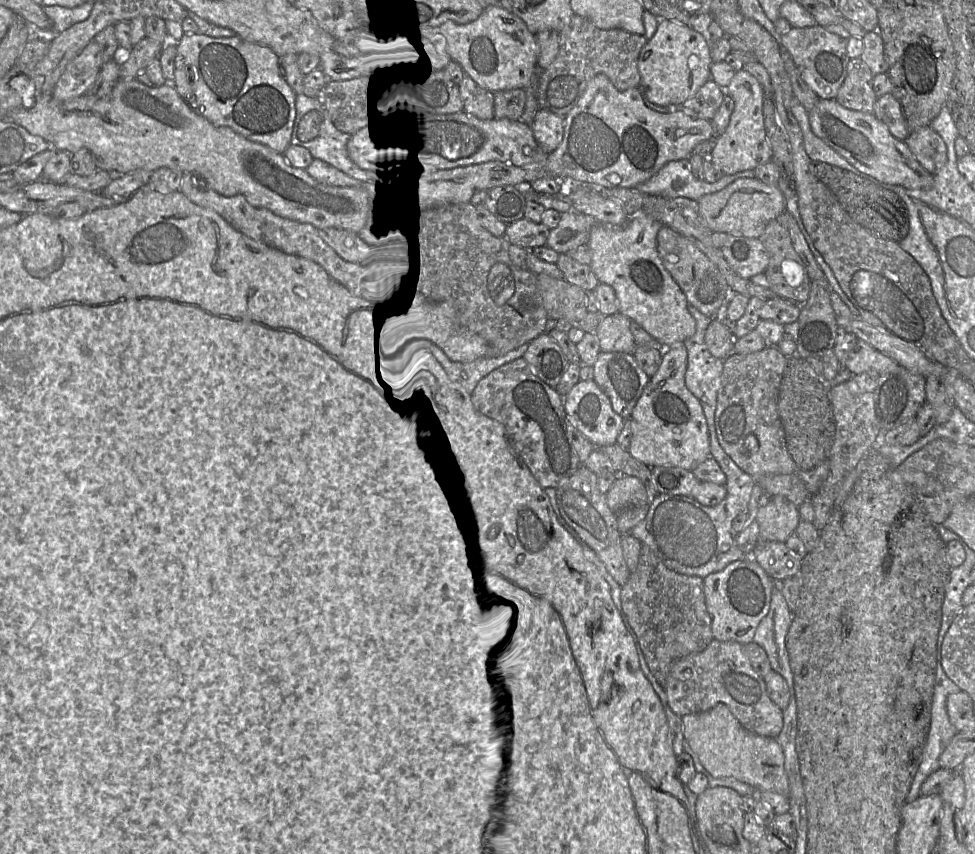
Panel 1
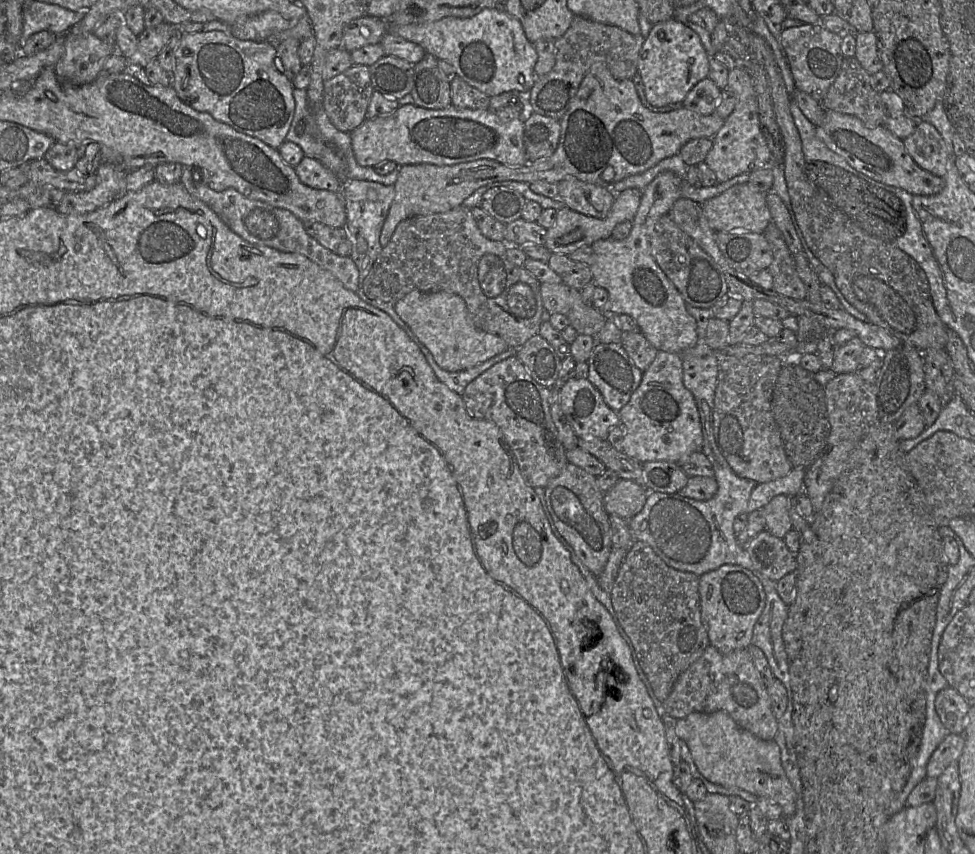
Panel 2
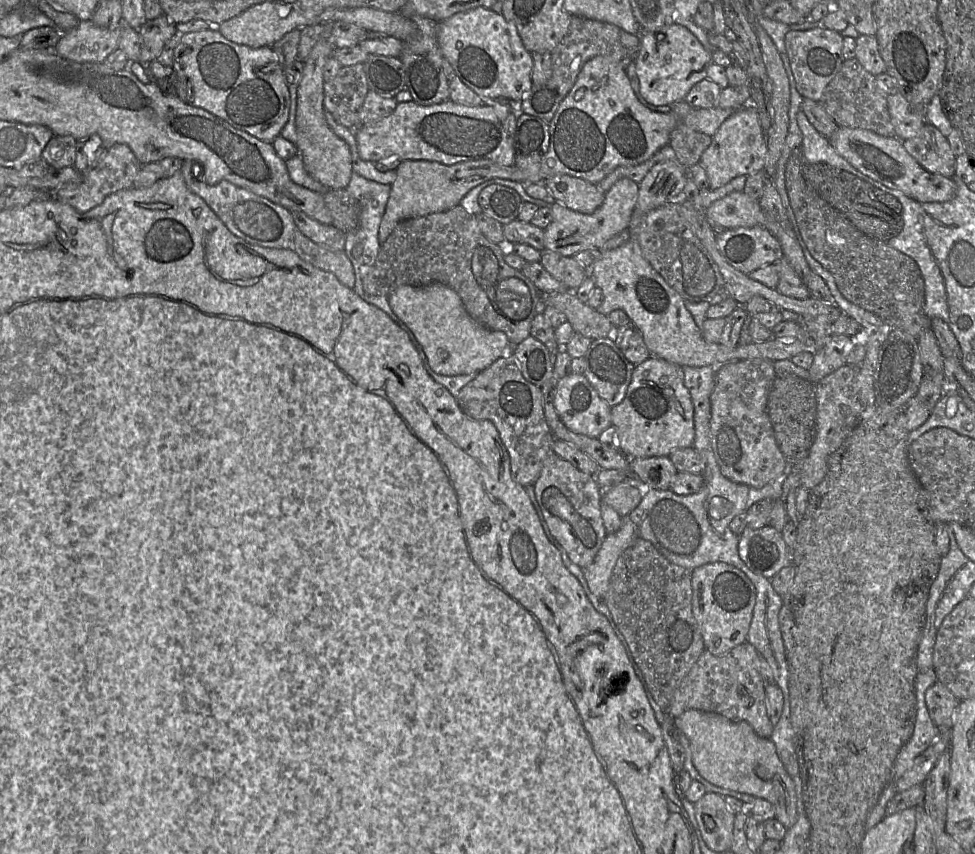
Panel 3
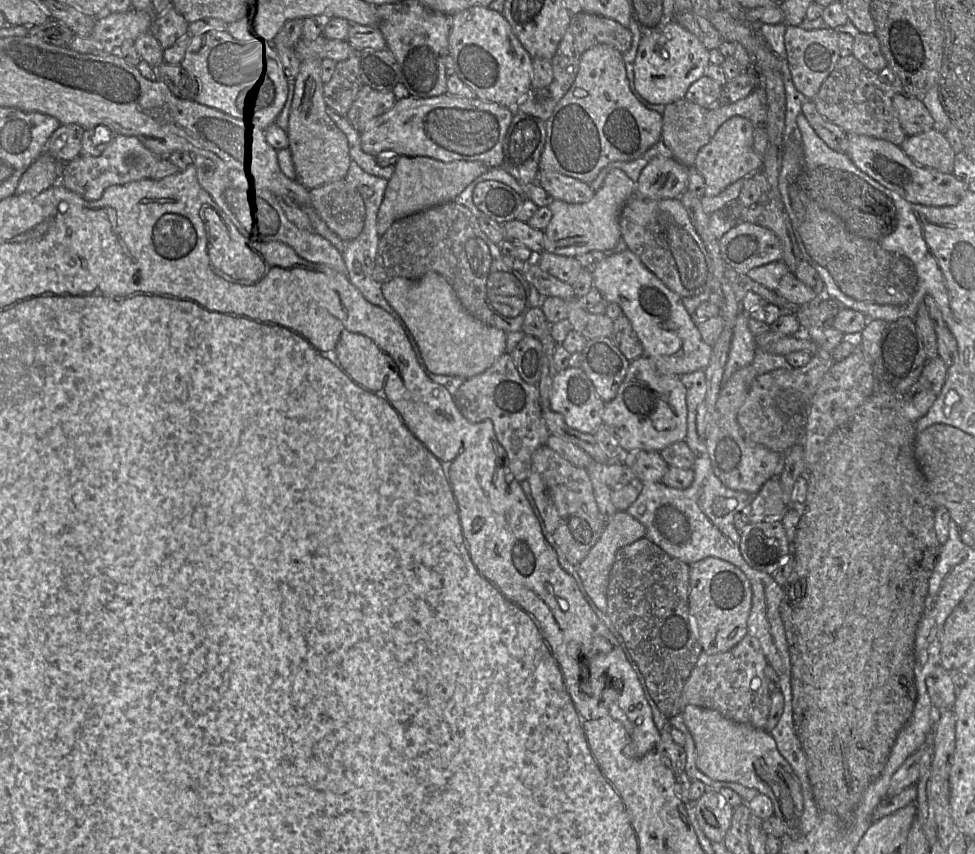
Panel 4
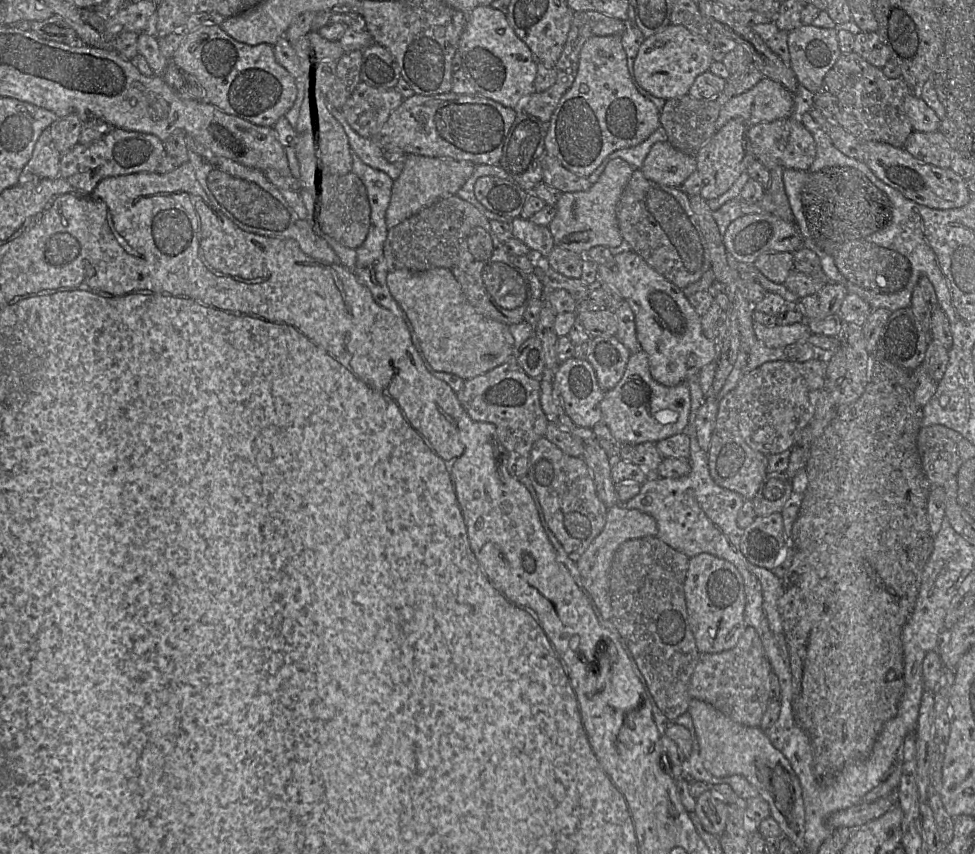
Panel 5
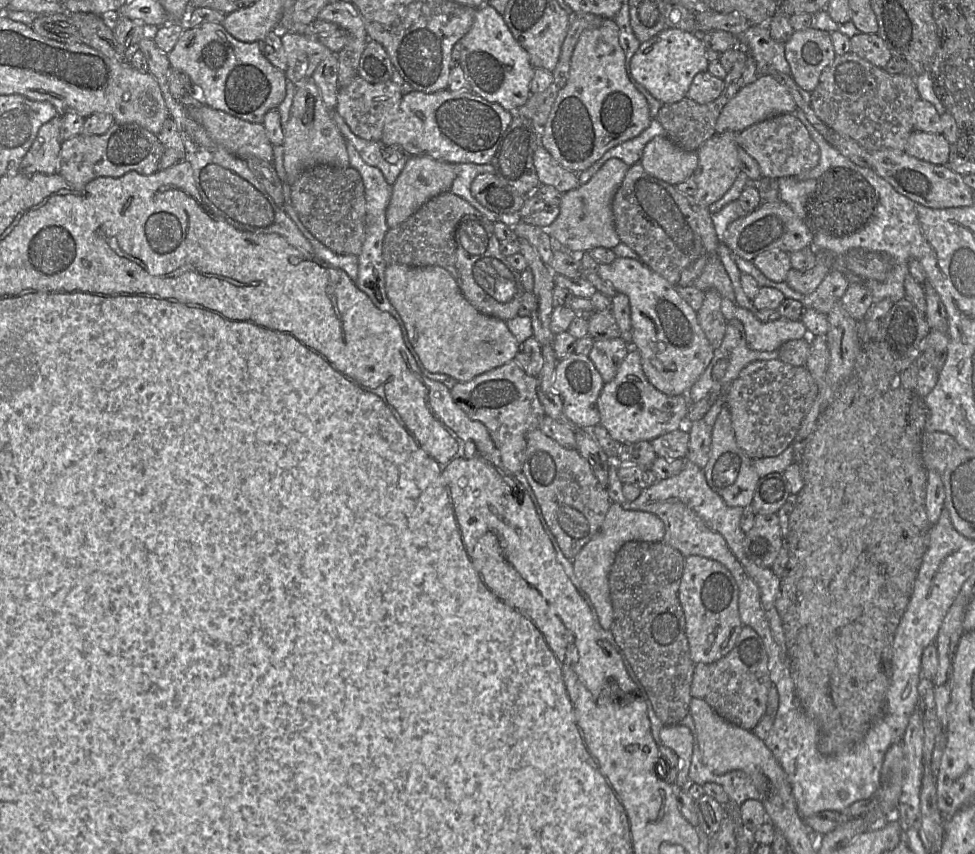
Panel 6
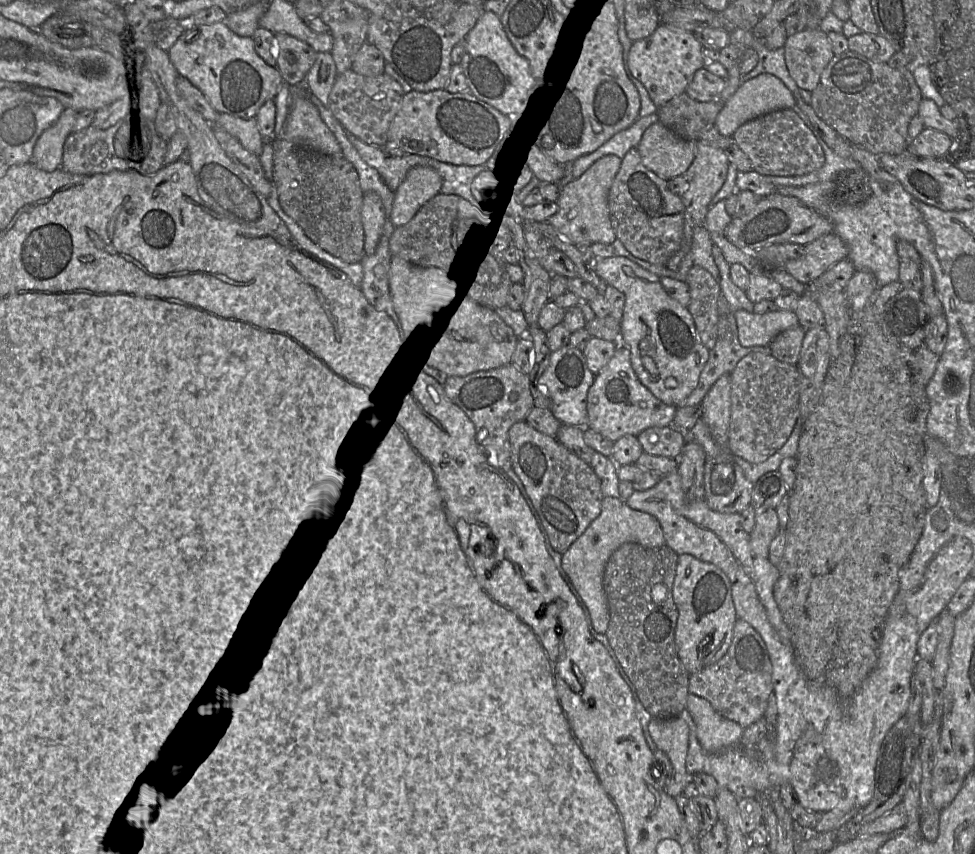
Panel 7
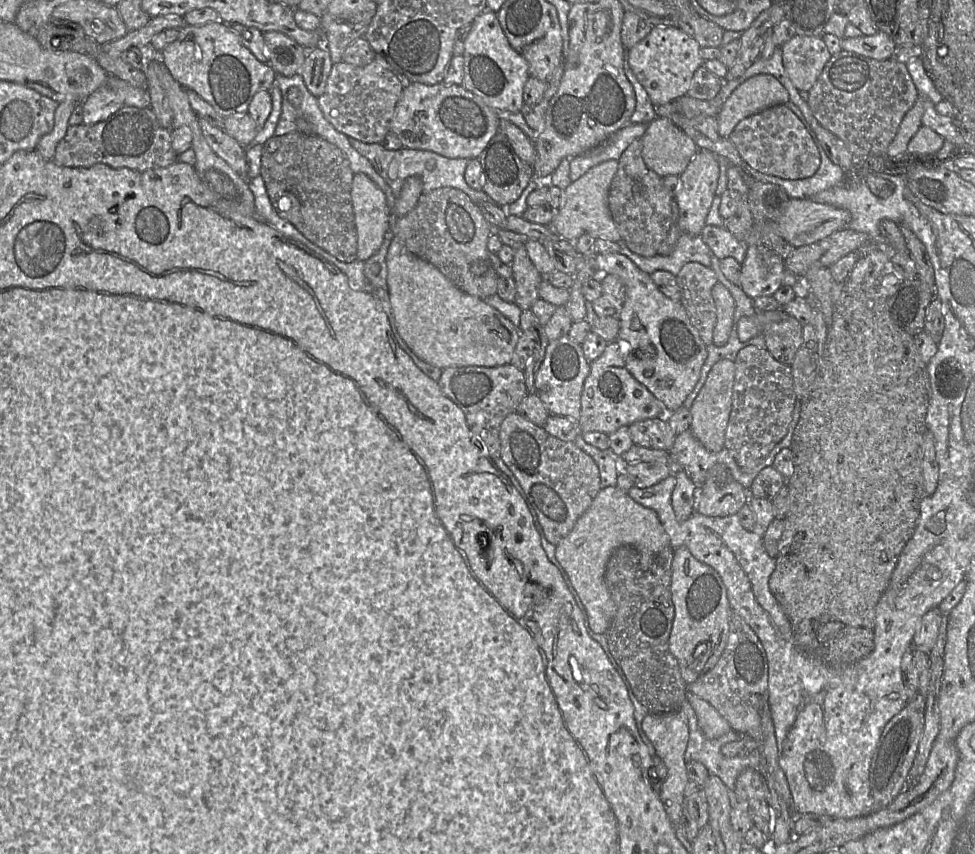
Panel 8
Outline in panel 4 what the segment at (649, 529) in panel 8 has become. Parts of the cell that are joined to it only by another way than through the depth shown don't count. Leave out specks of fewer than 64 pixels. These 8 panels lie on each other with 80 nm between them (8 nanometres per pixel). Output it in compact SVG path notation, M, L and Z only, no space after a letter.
M617 511L614 516L606 522L602 535L590 549L587 556L577 566L577 572L585 593L602 613L607 614L607 590L610 572L617 552L624 546L645 537L645 535L646 528L641 522L626 511Z

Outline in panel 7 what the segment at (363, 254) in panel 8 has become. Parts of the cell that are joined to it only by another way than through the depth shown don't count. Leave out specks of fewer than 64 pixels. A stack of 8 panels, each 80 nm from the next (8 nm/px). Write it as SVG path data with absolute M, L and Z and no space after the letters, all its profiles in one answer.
M368 192L363 195L361 221L364 230L364 255L375 252L385 223L384 207L380 197Z

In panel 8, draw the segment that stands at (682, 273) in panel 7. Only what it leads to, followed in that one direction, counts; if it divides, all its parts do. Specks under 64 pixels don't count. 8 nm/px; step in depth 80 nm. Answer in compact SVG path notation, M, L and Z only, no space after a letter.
M681 234L673 251L666 256L644 257L632 252L624 241L620 240L618 244L620 253L648 274L661 270L676 276L686 263L697 262L706 267L712 264L713 253L700 235Z

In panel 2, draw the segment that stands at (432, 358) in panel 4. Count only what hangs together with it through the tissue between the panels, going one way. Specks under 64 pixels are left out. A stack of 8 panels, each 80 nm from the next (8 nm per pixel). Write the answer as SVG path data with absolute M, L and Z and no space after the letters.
M412 290L394 304L394 309L445 371L470 369L509 348L501 337L475 327L464 300L456 294Z

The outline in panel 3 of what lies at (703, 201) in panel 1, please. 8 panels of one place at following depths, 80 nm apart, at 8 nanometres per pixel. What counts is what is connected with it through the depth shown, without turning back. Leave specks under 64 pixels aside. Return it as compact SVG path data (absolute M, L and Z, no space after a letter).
M744 191L732 192L713 202L705 214L716 229L763 226L765 221L759 200L751 198Z

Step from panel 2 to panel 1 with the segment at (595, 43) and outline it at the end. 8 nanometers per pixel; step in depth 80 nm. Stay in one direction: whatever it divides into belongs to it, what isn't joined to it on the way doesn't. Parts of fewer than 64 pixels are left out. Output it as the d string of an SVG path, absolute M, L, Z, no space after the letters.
M572 16L570 22L558 32L557 52L553 62L545 70L539 70L537 88L539 110L549 111L565 118L580 100L588 82L600 73L605 74L619 91L639 88L641 78L638 58L647 41L643 35L623 29L599 29L583 17Z

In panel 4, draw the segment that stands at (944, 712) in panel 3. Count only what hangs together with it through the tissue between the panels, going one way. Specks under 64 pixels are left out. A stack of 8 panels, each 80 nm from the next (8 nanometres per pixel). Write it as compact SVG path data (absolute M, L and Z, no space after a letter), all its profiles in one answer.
M940 665L927 677L926 688L935 711L952 710L958 689Z

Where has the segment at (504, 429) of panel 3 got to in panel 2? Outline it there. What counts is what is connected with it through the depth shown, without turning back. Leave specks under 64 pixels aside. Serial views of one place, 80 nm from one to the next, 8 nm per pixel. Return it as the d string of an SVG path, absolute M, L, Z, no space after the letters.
M516 356L498 362L480 374L466 386L461 397L472 417L489 421L498 427L528 486L545 488L568 463L566 449L559 440L558 430L550 414L549 388L539 385Z

